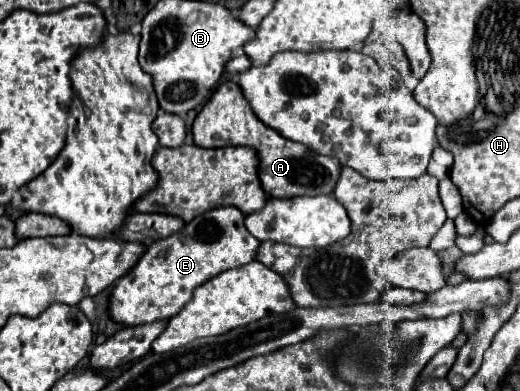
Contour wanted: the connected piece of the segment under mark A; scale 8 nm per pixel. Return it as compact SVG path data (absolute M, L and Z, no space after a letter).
M224 82L206 102L206 106L198 112L192 124L194 142L198 146L214 148L214 146L252 146L260 156L260 182L264 192L270 198L294 198L294 196L318 196L332 194L336 182L340 178L340 162L312 152L300 142L286 140L282 134L262 124L254 110L250 108L242 88L238 82Z

